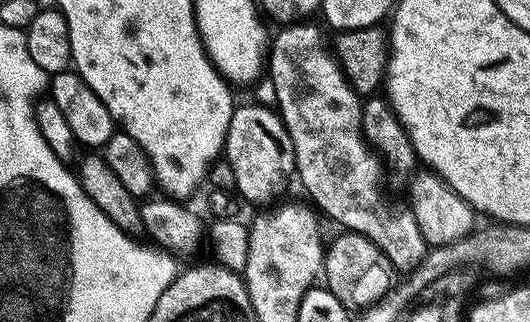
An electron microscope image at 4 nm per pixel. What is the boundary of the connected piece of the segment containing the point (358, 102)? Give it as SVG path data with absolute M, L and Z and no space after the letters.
M294 21L282 26L281 32L272 36L267 52L267 78L275 85L277 94L275 107L285 122L291 145L295 145L296 178L301 178L301 187L310 195L312 206L326 220L334 219L341 229L370 239L391 261L394 272L415 269L427 250L423 233L419 233L419 221L415 221L415 213L408 202L401 200L400 203L385 192L386 164L366 139L361 127L362 96L349 83L330 40L328 43L324 33L309 22L313 21Z

